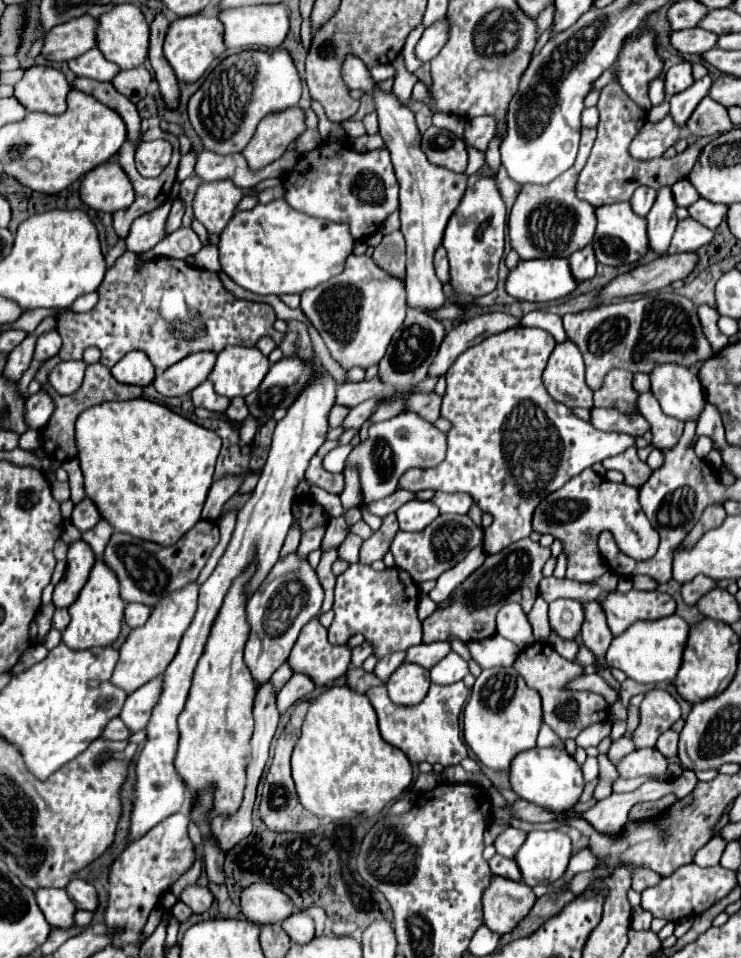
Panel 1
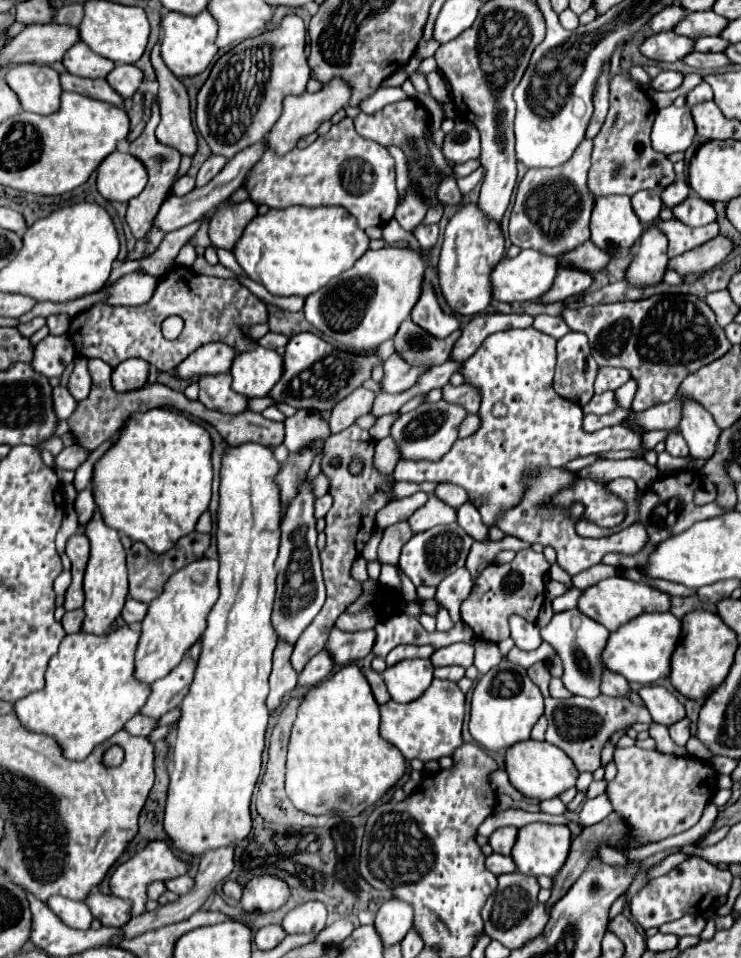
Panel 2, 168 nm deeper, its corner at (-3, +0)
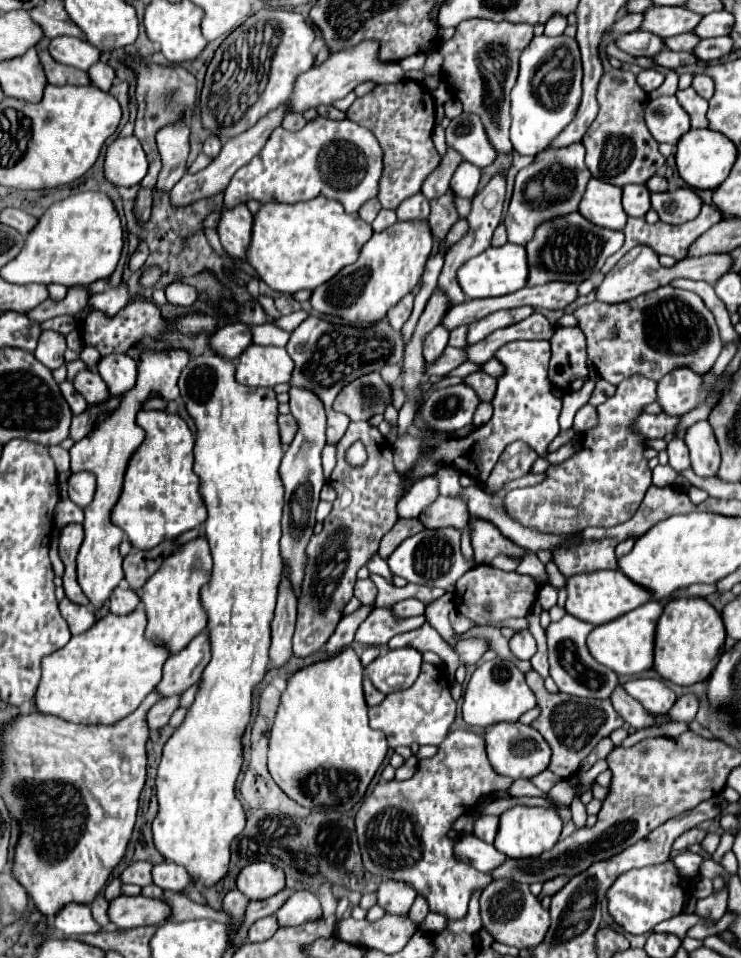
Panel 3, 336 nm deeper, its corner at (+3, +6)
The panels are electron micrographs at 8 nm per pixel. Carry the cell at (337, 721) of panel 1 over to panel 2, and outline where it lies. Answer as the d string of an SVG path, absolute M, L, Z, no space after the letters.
M358 665L338 669L330 679L318 683L306 693L292 727L286 763L286 793L296 809L310 815L344 815L348 811L366 809L378 803L402 779L406 773L406 761L396 747L380 737L378 707L380 705Z

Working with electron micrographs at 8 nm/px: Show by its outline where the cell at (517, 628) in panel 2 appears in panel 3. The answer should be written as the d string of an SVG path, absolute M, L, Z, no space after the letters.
M528 629L518 631L512 639L510 639L510 651L516 659L532 659L536 653L536 641L530 635Z

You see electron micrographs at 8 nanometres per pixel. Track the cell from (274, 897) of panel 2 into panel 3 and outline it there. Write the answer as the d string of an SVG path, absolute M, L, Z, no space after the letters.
M250 863L238 873L236 887L248 899L266 899L284 889L284 873L270 863Z

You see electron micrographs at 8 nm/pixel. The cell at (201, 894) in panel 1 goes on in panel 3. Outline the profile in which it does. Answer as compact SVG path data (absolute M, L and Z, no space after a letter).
M158 863L152 869L152 881L154 885L158 885L160 889L168 889L168 891L180 891L190 883L190 877L186 873L186 869L182 869L182 865L176 863Z

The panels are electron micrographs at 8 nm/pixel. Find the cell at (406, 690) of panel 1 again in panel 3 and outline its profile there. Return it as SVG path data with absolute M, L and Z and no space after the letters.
M402 647L374 659L370 665L366 665L366 673L372 685L388 695L408 689L416 681L420 665L422 655L410 647Z

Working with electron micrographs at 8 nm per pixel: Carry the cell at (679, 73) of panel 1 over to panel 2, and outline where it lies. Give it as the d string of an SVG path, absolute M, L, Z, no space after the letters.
M662 71L658 77L652 79L650 85L656 91L674 91L682 85L682 81L684 81L684 75L680 71Z

